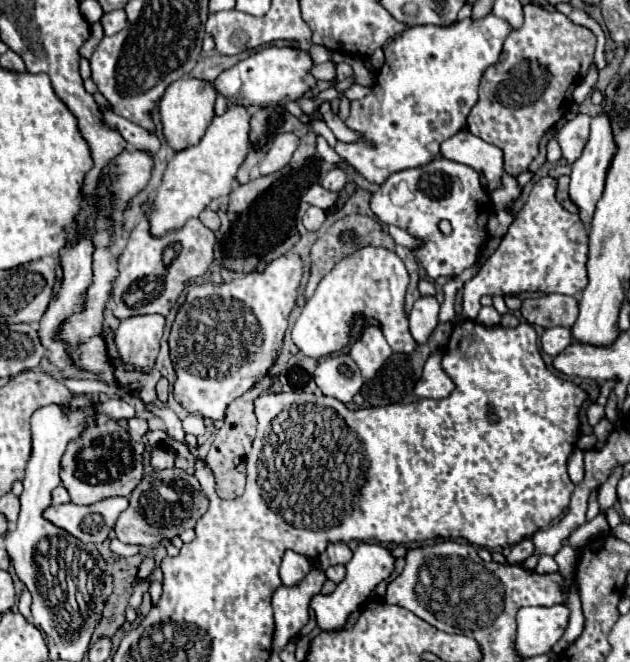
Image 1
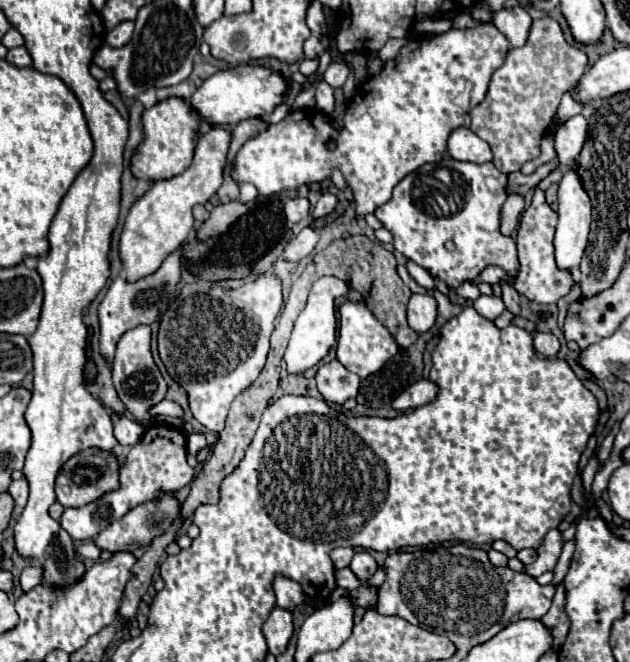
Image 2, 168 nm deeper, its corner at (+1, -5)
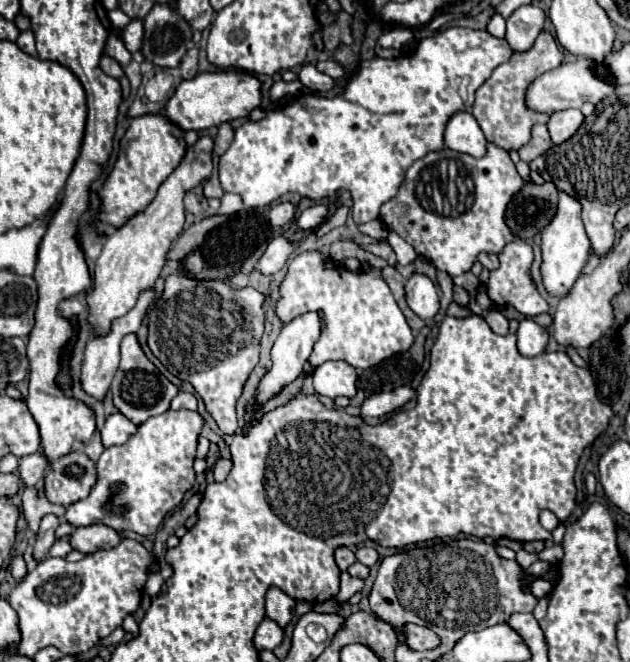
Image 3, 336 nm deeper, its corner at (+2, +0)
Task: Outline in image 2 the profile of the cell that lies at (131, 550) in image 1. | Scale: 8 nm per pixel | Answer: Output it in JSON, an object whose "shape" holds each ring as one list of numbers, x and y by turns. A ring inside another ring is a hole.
{"shape":[[88,541,88,543,82,543,82,545,76,547,76,555,80,555,82,559,98,561,98,557,100,557,100,549,96,549,96,545,92,545,92,541]]}

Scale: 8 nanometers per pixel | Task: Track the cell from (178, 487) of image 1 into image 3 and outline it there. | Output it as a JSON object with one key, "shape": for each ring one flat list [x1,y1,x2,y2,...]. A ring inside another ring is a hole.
{"shape":[[105,524,83,526,71,534,71,546,85,554,115,548,115,544,119,544,119,540,123,540,121,534,115,528,107,528]]}

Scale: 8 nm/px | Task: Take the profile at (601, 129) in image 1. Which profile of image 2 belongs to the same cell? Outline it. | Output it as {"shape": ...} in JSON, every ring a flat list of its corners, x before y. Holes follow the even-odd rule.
{"shape":[[572,169,566,171,558,187,558,225,554,233,556,265,564,271,574,271,580,265,584,247,588,245,590,219,592,219,590,211,592,211,592,203,590,203,590,197,584,193,584,189,580,189,580,179,576,177,576,173,572,173]]}

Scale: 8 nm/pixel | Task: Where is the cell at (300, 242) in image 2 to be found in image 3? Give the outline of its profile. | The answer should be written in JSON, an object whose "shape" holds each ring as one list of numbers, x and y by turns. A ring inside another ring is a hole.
{"shape":[[279,236,279,238,271,240,265,254,261,256,257,268,265,274,273,274,273,272,281,270,287,264,287,260,291,258,291,254,295,252,297,246,299,246,299,242,293,242,285,236]]}

